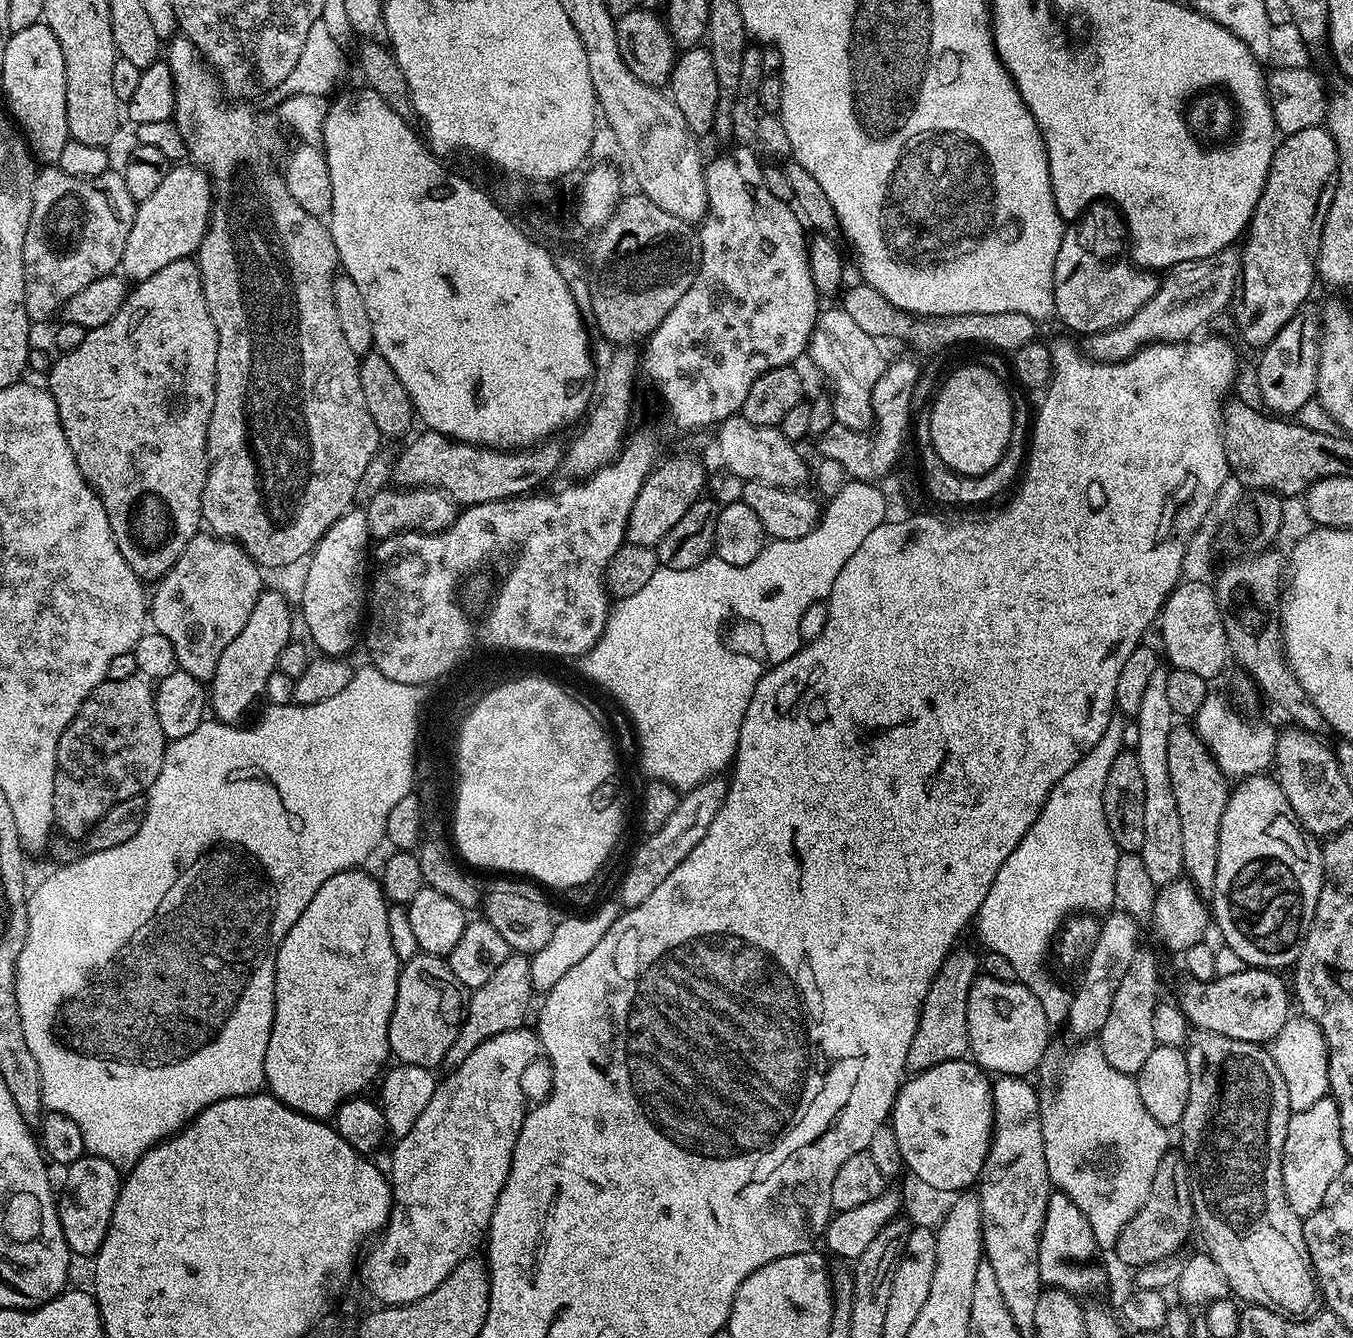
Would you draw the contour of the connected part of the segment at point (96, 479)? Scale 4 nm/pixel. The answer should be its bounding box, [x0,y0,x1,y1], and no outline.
[46,258,218,581]

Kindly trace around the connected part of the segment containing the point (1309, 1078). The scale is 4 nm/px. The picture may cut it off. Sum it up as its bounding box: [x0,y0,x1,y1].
[1270,1014,1329,1112]

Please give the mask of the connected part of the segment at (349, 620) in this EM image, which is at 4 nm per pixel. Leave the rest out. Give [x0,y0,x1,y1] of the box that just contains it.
[300,506,370,658]

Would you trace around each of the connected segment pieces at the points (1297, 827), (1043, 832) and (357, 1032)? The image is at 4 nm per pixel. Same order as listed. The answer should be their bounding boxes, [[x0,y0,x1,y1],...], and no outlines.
[[1210,774,1324,970],[974,718,1126,1026],[264,868,402,1121]]

